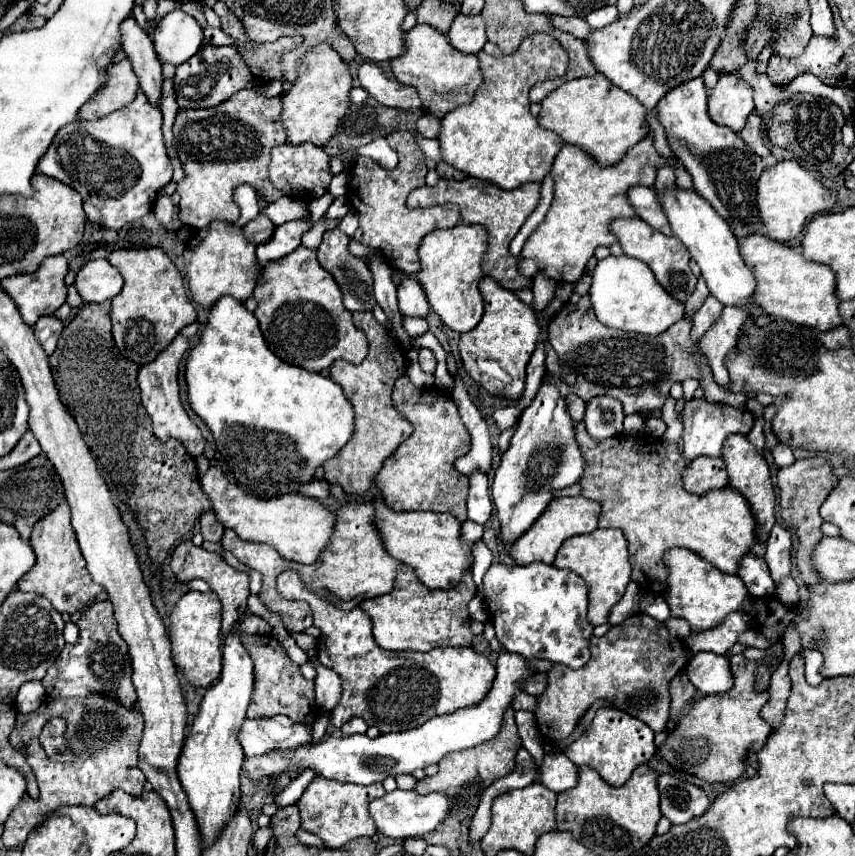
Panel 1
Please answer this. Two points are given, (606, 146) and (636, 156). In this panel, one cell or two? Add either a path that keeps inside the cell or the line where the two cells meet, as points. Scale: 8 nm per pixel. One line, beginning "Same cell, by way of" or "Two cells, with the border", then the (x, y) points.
Two cells, with the border (564, 144), (582, 147), (589, 155), (595, 158), (599, 165), (606, 167), (618, 163), (631, 147), (645, 139), (646, 136), (649, 136)

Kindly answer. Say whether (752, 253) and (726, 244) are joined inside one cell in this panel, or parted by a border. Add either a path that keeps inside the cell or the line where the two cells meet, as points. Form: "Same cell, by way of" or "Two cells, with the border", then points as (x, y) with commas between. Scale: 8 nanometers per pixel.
Two cells, with the border (740, 242), (741, 257), (743, 258), (743, 261), (747, 264), (747, 267), (749, 267), (749, 269), (753, 272), (756, 281), (756, 289), (751, 299)

